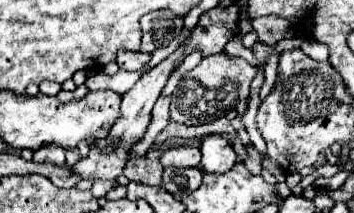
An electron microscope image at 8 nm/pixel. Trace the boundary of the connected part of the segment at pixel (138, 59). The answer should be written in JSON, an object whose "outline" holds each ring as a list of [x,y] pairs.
{"outline":[[[118,52],[118,66],[126,72],[142,72],[148,62],[152,60],[152,54],[144,52]]]}

